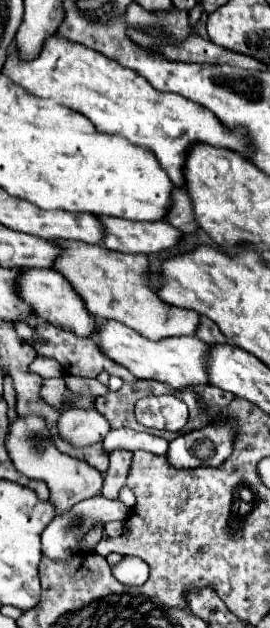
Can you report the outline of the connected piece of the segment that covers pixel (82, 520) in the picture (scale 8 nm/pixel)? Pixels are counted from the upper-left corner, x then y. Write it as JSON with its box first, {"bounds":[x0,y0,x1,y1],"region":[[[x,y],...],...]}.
{"bounds":[42,495,128,561],"region":[[[102,495],[80,501],[72,509],[56,515],[52,519],[52,523],[44,529],[44,533],[42,533],[42,553],[44,553],[44,557],[48,557],[52,561],[68,561],[74,553],[78,553],[78,543],[90,529],[94,529],[98,523],[108,523],[108,521],[126,519],[126,517],[128,517],[128,509],[124,507],[124,503],[112,503],[112,501],[104,499]]]}

